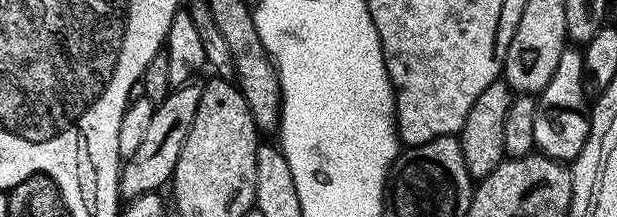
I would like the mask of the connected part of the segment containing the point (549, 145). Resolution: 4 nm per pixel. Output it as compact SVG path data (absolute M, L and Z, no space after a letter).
M567 47L559 55L559 64L551 83L536 98L537 114L535 115L535 149L545 156L573 163L572 161L585 149L589 141L589 105L590 98L583 91L583 52L577 47Z

